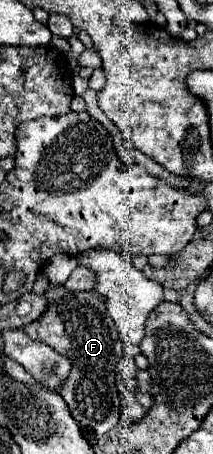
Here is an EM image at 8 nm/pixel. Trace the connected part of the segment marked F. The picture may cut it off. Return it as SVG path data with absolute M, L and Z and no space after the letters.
M48 287L48 315L40 319L40 323L30 323L24 327L32 339L42 341L56 351L68 355L72 359L72 375L60 389L60 395L70 407L72 417L82 425L94 429L100 437L108 433L120 421L120 397L114 385L118 361L124 355L124 343L116 331L112 319L104 311L104 301L100 301L98 293L94 291L80 291L72 295L64 295L60 287Z

